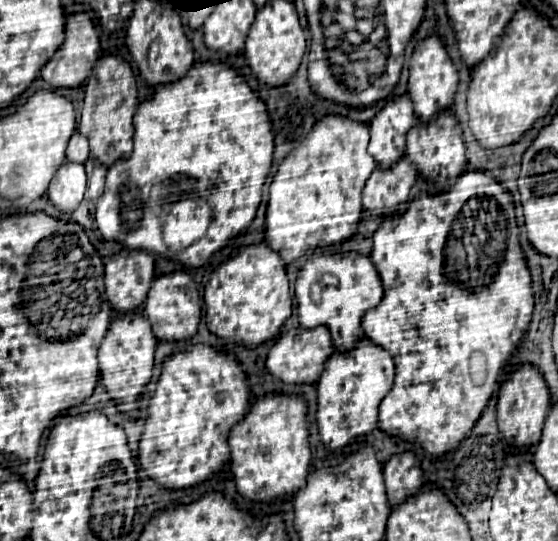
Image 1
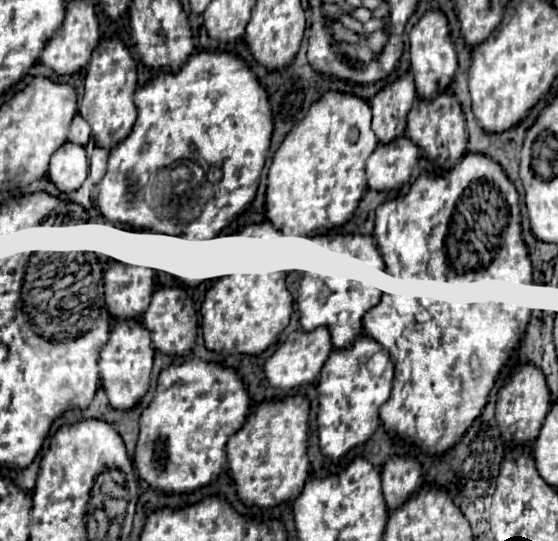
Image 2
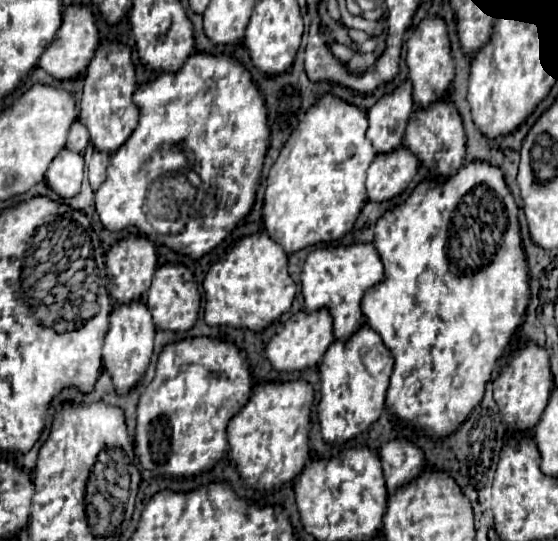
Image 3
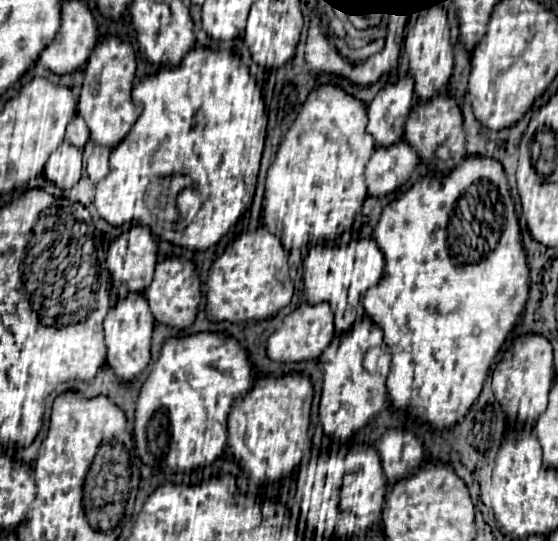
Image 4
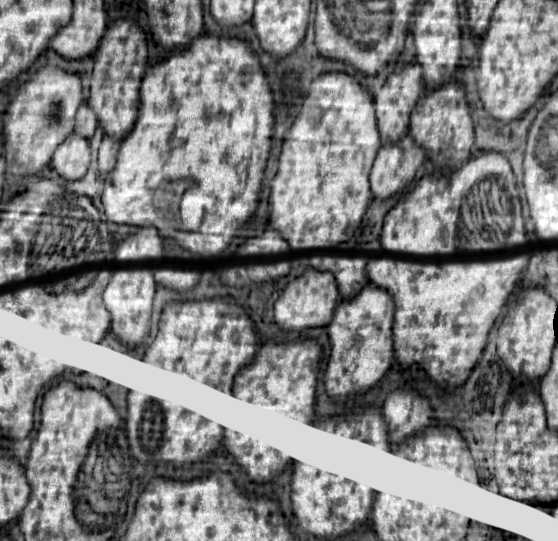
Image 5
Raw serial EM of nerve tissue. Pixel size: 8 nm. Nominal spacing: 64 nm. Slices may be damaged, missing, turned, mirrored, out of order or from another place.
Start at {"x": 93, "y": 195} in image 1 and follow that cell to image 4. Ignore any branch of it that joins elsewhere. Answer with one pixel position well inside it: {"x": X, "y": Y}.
{"x": 98, "y": 167}

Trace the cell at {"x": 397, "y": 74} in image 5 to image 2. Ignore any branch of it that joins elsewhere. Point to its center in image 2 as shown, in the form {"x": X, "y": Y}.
{"x": 390, "y": 107}

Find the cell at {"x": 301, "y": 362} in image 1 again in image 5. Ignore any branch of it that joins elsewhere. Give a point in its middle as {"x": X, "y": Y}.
{"x": 311, "y": 303}

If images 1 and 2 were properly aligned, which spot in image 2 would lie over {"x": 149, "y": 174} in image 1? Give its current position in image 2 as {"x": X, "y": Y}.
{"x": 150, "y": 163}

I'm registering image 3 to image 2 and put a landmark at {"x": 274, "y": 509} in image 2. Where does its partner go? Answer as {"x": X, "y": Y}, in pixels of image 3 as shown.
{"x": 275, "y": 498}

